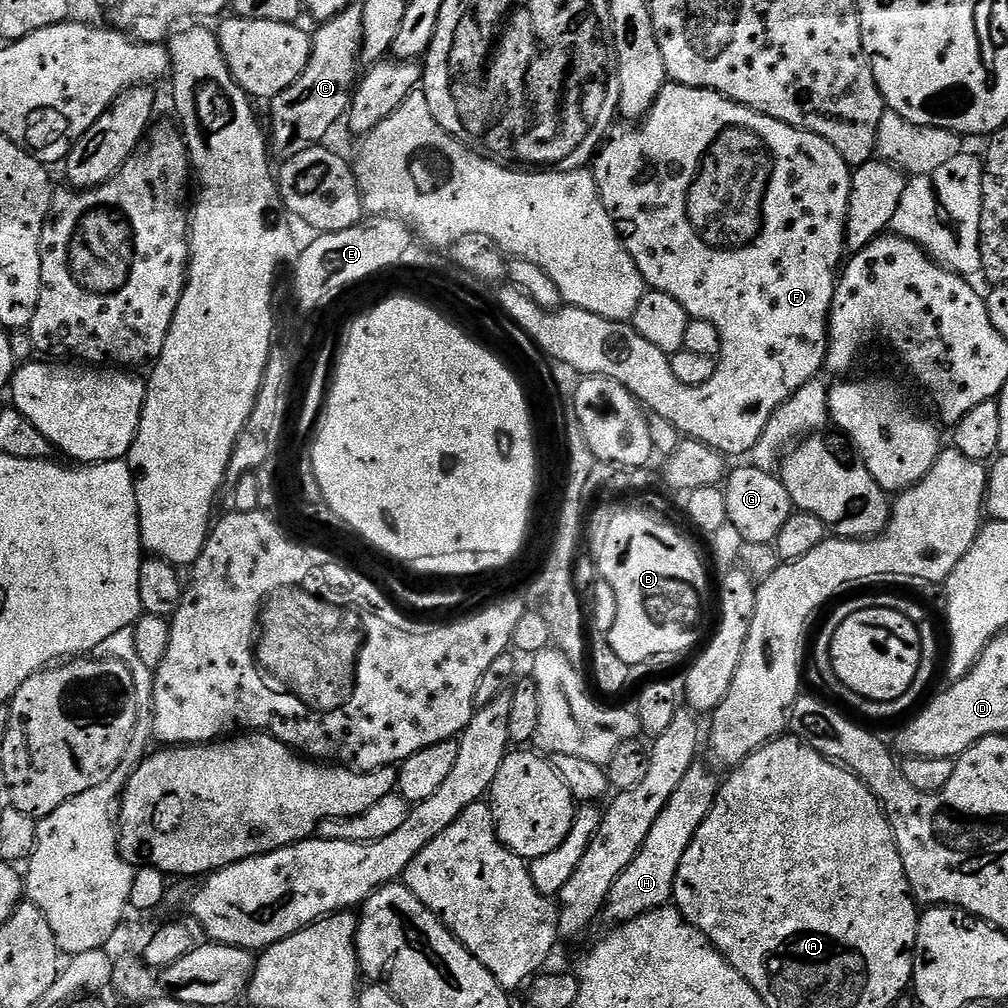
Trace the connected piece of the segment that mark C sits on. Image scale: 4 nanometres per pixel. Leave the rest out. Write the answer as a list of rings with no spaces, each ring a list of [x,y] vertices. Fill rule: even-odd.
[[[353,2],[349,8],[342,10],[334,18],[323,21],[319,25],[317,32],[311,33],[312,53],[310,62],[306,62],[306,70],[296,81],[286,90],[282,90],[278,95],[272,97],[270,107],[272,107],[272,132],[270,128],[270,144],[273,149],[291,149],[295,140],[304,146],[313,142],[320,142],[324,135],[343,121],[348,114],[348,108],[352,105],[352,93],[358,87],[358,57],[362,46],[362,8],[363,3]]]

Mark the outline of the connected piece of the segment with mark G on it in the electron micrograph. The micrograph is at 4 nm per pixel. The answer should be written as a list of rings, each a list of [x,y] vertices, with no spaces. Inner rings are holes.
[[[751,466],[736,468],[733,472],[731,469],[722,487],[731,531],[736,531],[745,544],[772,544],[778,530],[786,526],[786,518],[790,518],[794,511],[790,494],[786,494],[786,486],[781,482],[779,475],[766,470],[758,470]]]

